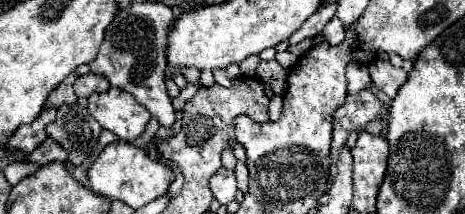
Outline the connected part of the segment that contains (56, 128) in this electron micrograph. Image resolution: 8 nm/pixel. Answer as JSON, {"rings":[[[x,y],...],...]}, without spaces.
{"rings":[[[79,103],[61,105],[57,119],[47,127],[47,133],[69,153],[71,165],[79,167],[93,157],[101,125],[89,115],[87,107]]]}

